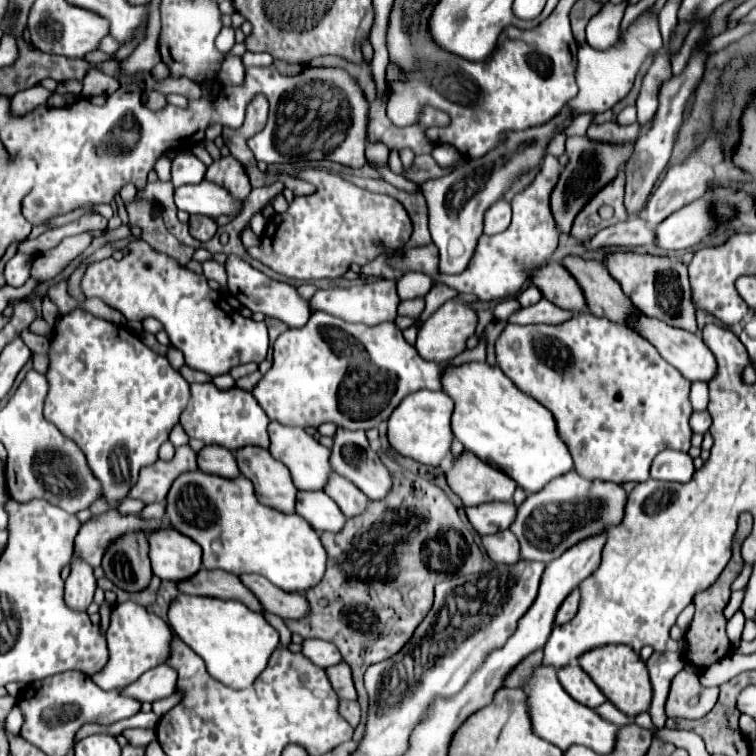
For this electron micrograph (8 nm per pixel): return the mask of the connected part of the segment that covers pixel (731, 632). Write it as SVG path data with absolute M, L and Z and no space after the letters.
M737 611L737 613L727 621L727 635L729 635L731 643L739 643L741 631L743 631L743 623L745 623L745 617L743 617L741 611Z

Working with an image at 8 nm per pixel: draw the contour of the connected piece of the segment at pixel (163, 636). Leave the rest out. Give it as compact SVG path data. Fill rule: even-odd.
M133 601L115 605L111 611L111 625L107 629L109 661L99 673L91 677L93 683L101 689L115 689L115 687L131 685L145 671L149 671L155 665L161 665L163 661L171 657L171 641L173 641L173 633L161 617L147 613L145 607Z

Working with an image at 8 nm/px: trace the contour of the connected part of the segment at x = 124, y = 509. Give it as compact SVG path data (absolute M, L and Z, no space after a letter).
M127 498L118 506L118 510L123 514L139 514L145 507L141 500Z

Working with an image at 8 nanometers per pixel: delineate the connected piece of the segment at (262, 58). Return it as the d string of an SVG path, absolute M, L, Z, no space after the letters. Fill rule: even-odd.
M247 51L243 55L243 65L271 65L275 59L269 55L269 53L251 53Z

